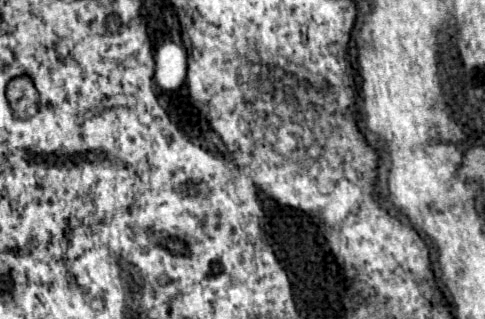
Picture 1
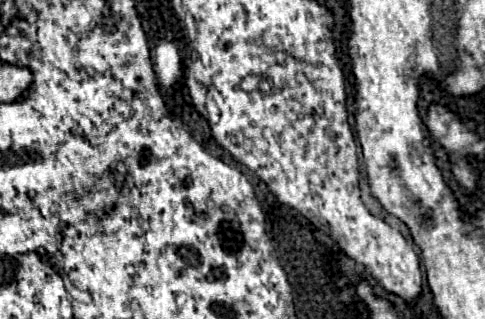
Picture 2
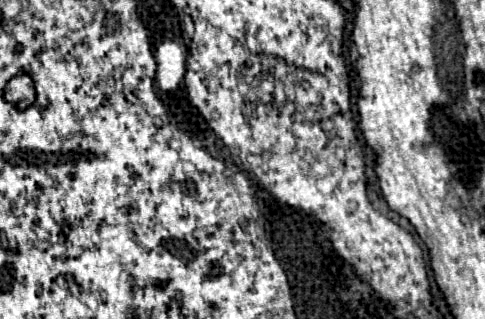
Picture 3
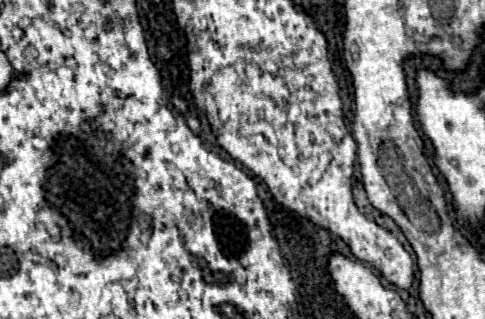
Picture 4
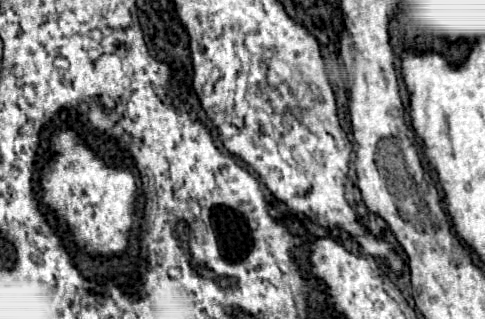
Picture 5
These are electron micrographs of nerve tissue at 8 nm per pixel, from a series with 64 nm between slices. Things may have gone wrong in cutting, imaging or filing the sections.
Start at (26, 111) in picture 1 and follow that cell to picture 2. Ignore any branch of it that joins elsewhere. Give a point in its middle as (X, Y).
(6, 83)

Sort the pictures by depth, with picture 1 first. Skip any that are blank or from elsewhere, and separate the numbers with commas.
1, 3, 2, 4, 5

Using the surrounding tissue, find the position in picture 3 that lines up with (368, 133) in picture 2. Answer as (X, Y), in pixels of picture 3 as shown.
(368, 133)

